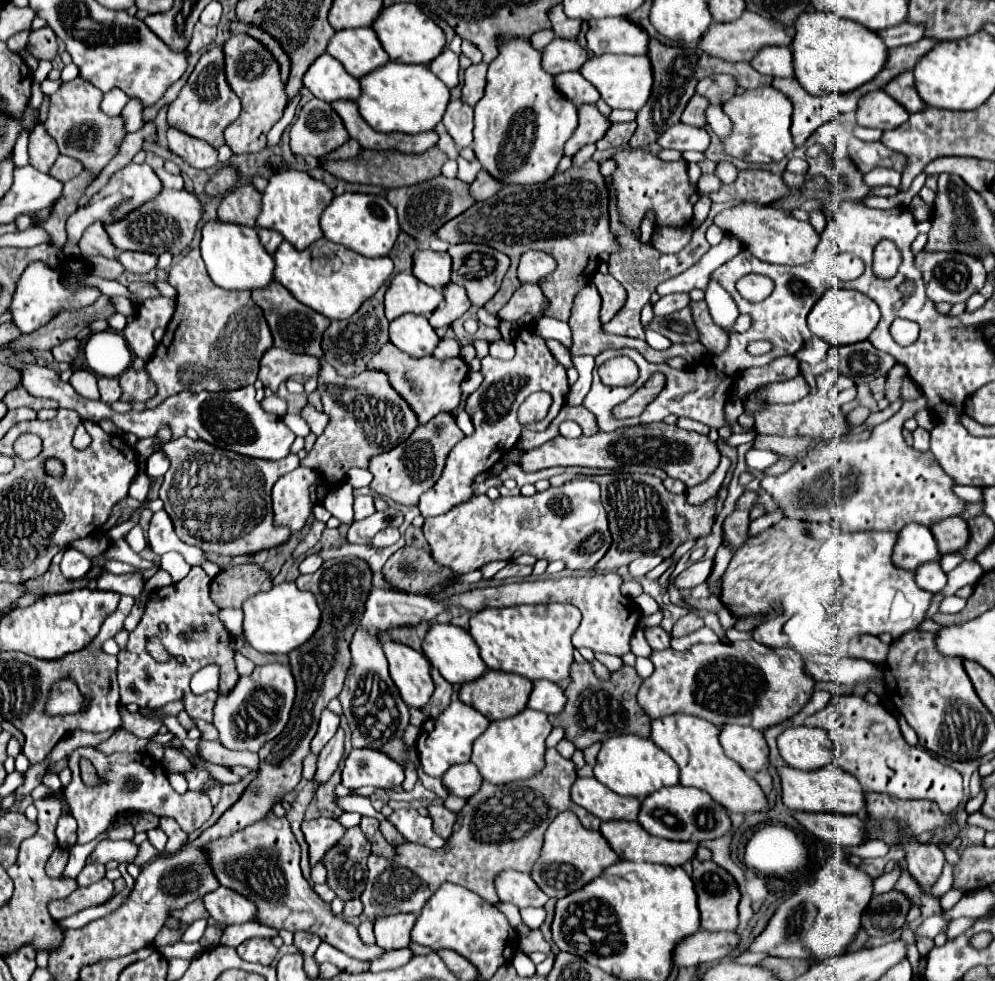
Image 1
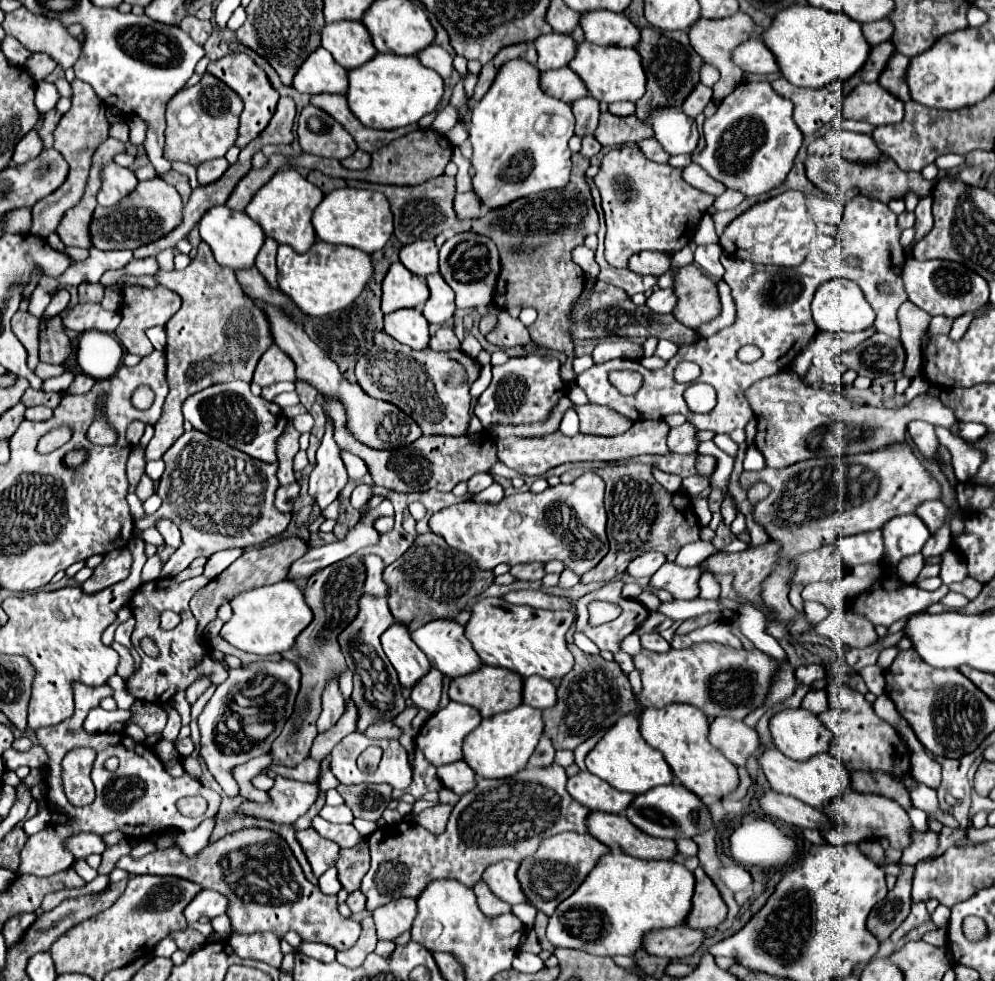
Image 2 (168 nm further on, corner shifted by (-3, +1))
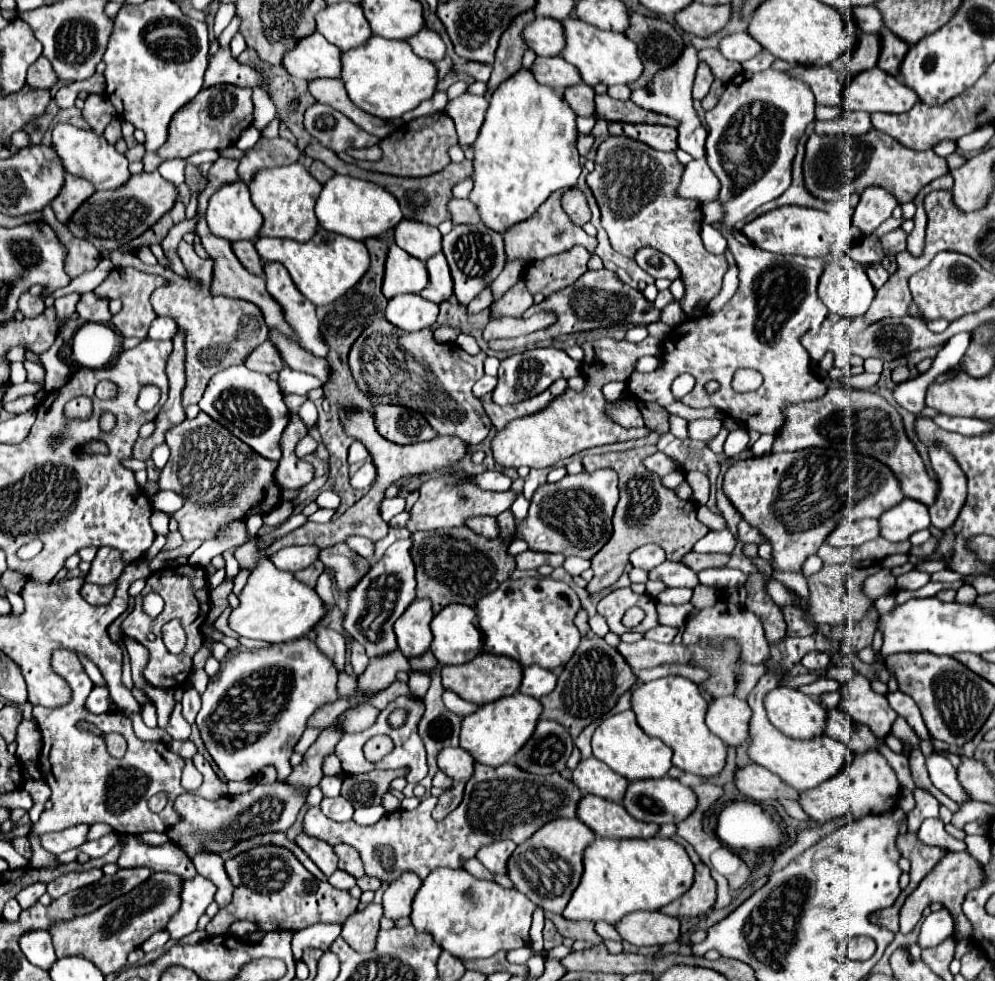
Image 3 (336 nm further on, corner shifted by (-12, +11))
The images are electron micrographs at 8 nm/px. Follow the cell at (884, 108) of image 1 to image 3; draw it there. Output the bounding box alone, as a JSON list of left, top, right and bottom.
[842,67,918,113]

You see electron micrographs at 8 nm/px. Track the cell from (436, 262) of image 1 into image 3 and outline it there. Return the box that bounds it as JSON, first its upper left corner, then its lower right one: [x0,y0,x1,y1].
[394,219,442,261]

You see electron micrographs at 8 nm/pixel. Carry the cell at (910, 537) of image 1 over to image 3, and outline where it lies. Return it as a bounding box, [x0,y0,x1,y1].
[878,499,930,541]

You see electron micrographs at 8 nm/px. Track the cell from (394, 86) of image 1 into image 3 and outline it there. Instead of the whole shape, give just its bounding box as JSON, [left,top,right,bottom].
[340,35,436,119]

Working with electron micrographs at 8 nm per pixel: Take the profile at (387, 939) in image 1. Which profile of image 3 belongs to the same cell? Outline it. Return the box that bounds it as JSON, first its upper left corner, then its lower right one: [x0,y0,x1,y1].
[382,871,422,921]

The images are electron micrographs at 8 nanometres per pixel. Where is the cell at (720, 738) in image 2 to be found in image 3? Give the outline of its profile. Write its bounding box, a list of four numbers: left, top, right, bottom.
[706,695,752,747]

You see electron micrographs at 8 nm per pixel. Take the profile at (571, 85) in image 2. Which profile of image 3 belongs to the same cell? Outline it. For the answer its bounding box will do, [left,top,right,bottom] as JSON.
[530,57,580,91]

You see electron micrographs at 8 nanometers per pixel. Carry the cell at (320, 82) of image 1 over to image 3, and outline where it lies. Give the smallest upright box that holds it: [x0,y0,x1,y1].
[282,33,340,79]

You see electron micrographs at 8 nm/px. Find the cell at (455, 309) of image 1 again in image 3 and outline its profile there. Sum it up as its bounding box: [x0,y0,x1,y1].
[420,253,452,303]

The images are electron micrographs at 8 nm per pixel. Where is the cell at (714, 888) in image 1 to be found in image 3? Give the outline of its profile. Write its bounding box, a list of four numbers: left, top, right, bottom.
[660,863,716,917]

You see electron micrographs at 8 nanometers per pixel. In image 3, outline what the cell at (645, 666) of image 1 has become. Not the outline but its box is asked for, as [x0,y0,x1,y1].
[592,711,672,781]

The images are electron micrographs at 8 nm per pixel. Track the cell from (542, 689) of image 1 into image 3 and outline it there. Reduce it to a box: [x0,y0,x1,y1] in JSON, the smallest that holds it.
[518,665,556,699]

